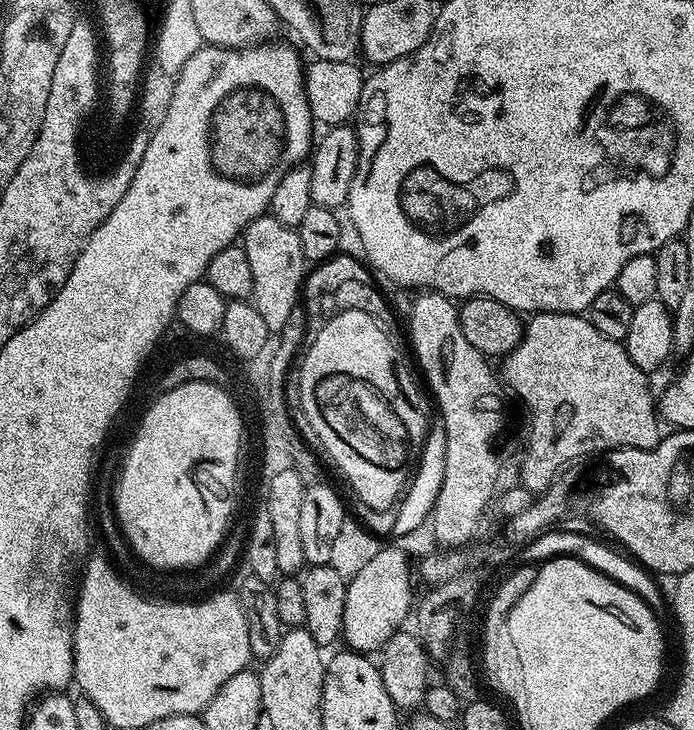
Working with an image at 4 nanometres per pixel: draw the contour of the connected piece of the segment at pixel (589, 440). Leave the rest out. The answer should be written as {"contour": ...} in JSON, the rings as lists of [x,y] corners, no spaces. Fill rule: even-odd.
{"contour":[[[575,312],[535,313],[527,321],[520,345],[503,357],[502,364],[503,383],[507,387],[509,384],[524,399],[524,404],[532,415],[532,425],[528,428],[528,445],[520,460],[519,483],[526,491],[533,494],[547,492],[556,477],[571,465],[568,463],[578,459],[583,452],[604,454],[614,448],[650,450],[660,445],[662,424],[658,419],[654,392],[652,396],[652,388],[648,385],[649,373],[630,362],[628,349],[621,341],[606,338],[606,334],[598,334],[587,315]]]}

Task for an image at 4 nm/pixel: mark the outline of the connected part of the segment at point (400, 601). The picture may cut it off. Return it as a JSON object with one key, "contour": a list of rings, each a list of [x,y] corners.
{"contour":[[[386,546],[381,547],[379,552],[374,556],[374,558],[370,559],[370,562],[366,563],[366,566],[362,567],[362,570],[358,570],[353,576],[348,580],[348,593],[346,594],[346,610],[344,611],[344,631],[342,633],[342,640],[351,651],[353,652],[362,652],[365,654],[373,654],[372,652],[379,653],[381,649],[383,649],[384,644],[389,640],[389,638],[394,635],[394,633],[401,631],[405,627],[404,619],[409,616],[414,608],[414,600],[412,604],[412,576],[414,580],[414,568],[408,565],[408,556],[403,552],[400,548],[386,548]]]}

